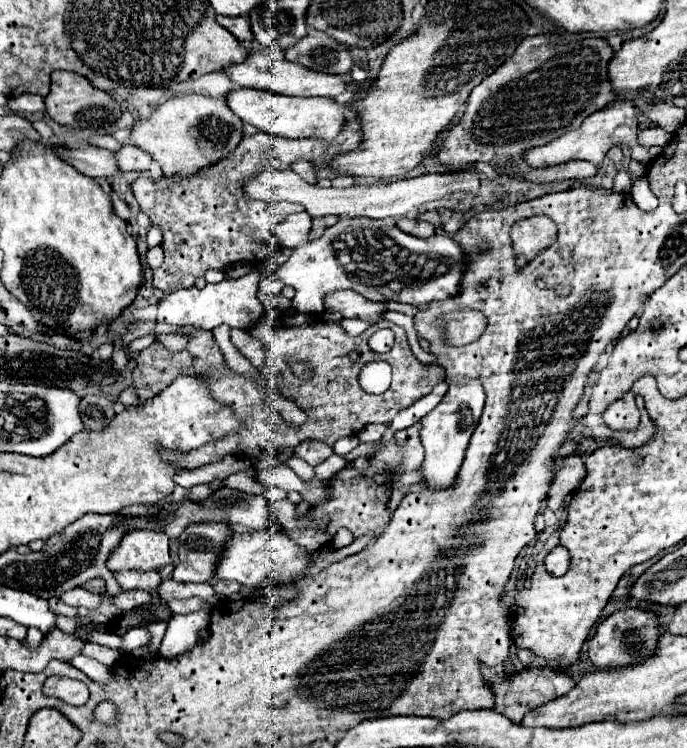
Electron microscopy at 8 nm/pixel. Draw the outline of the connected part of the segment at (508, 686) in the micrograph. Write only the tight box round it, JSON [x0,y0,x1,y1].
[488,668,576,722]

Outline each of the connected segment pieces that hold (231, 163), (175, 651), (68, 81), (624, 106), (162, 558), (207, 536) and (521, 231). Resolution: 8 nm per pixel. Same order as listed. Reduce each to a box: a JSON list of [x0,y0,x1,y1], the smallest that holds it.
[[132,120,362,292],[160,608,210,658],[44,70,122,130],[524,102,650,168],[106,530,170,572],[172,524,232,582],[512,216,556,268]]

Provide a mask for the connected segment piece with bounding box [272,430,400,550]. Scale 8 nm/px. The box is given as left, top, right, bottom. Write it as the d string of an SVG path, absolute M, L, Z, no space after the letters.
M386 432L380 440L384 444L384 450L374 454L374 456L366 456L366 458L356 458L354 462L350 462L346 468L342 468L332 480L330 486L334 490L332 498L316 508L310 508L306 514L296 516L296 506L290 500L280 500L272 504L272 516L274 516L274 524L272 528L284 528L284 532L296 542L302 544L302 548L322 548L326 546L336 530L340 526L348 526L354 534L354 538L360 538L368 532L374 532L376 536L382 534L384 526L388 524L392 512L388 510L388 500L392 494L392 478L386 470L386 466L394 466L400 462L400 450L396 446L394 440L394 432Z

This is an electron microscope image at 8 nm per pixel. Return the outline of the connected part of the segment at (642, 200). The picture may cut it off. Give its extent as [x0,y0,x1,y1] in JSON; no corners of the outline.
[632,176,658,212]

